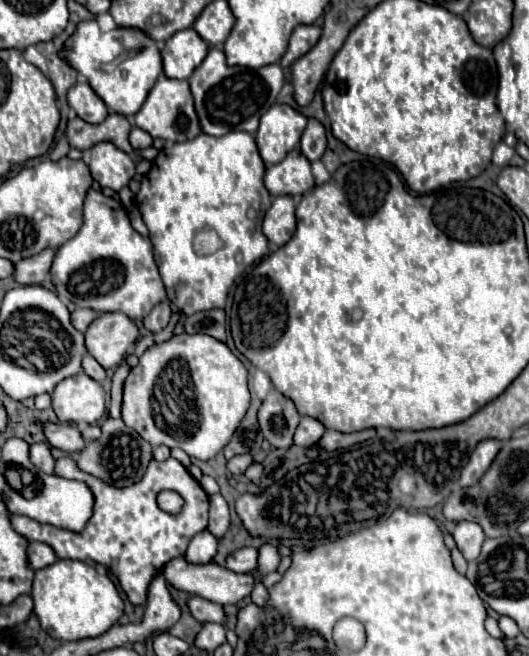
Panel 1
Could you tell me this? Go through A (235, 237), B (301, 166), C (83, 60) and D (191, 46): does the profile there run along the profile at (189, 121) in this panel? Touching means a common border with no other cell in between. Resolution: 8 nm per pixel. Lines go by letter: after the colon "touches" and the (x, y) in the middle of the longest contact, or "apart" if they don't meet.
A: touches (185, 139)
B: apart
C: touches (146, 97)
D: touches (172, 77)

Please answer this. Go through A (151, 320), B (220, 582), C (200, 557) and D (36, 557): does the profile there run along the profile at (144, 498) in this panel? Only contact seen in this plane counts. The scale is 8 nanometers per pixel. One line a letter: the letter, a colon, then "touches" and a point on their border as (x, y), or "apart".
A: apart
B: touches (169, 562)
C: touches (190, 539)
D: touches (46, 546)

